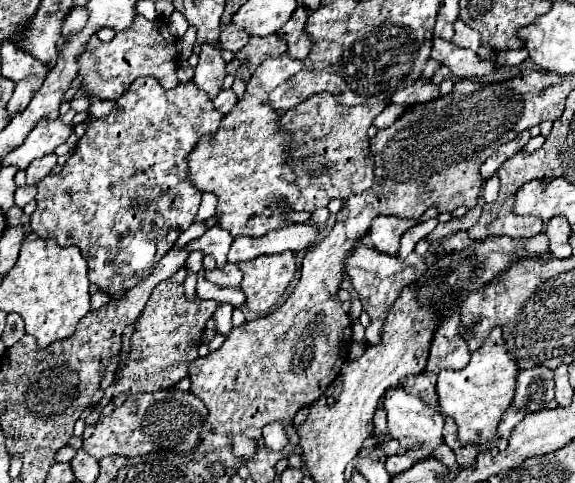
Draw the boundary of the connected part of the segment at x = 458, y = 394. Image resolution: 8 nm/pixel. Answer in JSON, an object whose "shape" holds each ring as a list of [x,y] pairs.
{"shape":[[[498,326],[490,332],[482,348],[472,352],[472,358],[464,370],[442,370],[438,374],[438,410],[456,422],[458,440],[462,444],[486,444],[488,440],[498,438],[496,426],[504,410],[512,404],[516,374],[518,368],[506,354],[502,344],[502,330]]]}

